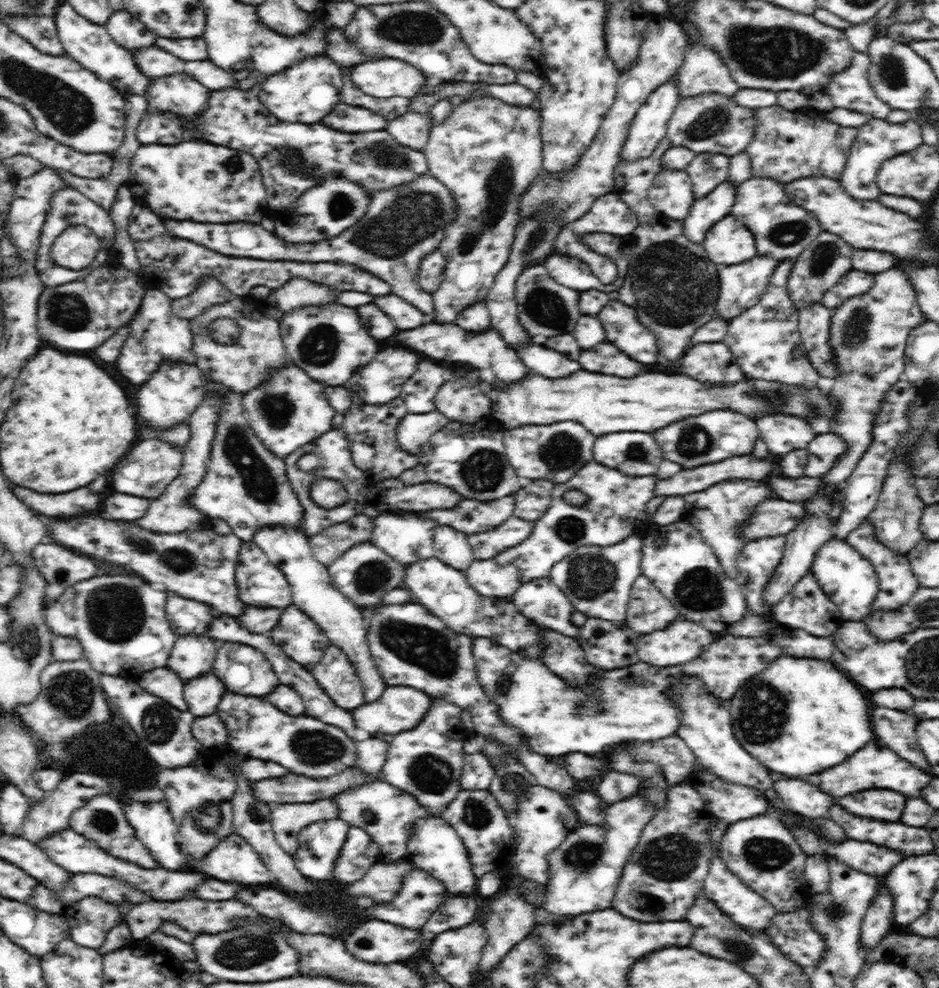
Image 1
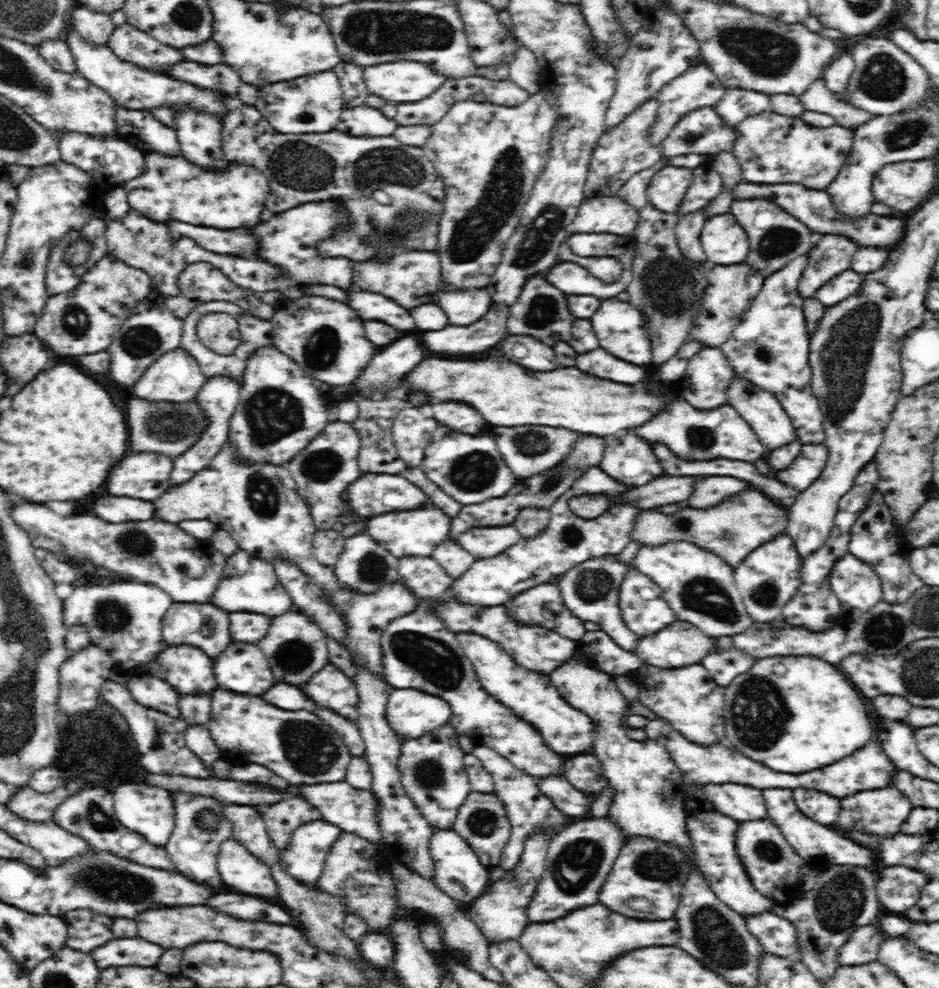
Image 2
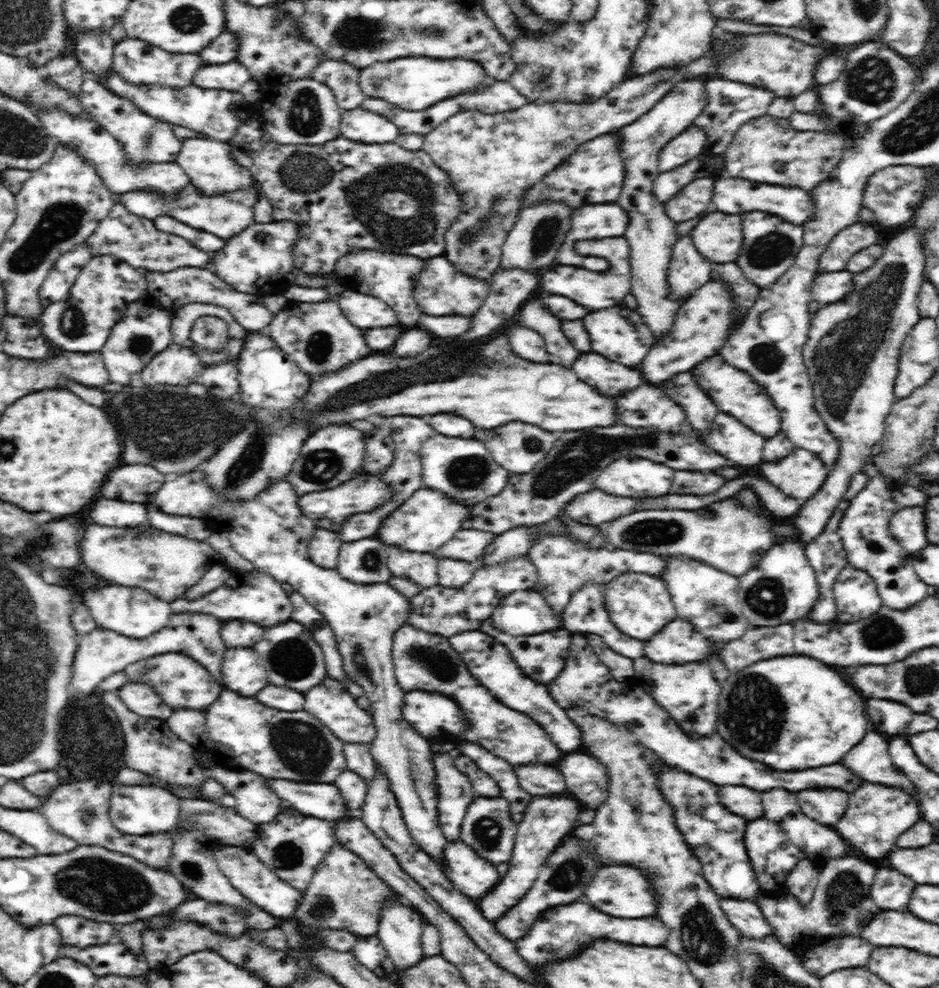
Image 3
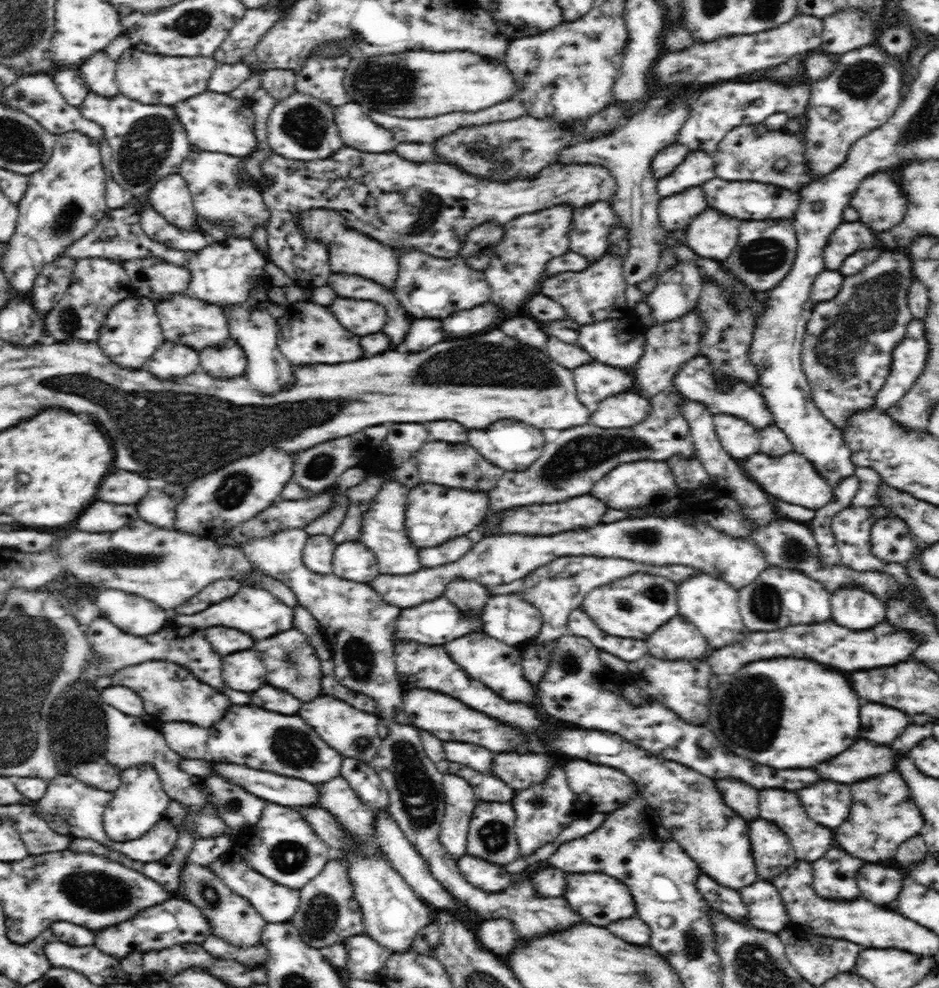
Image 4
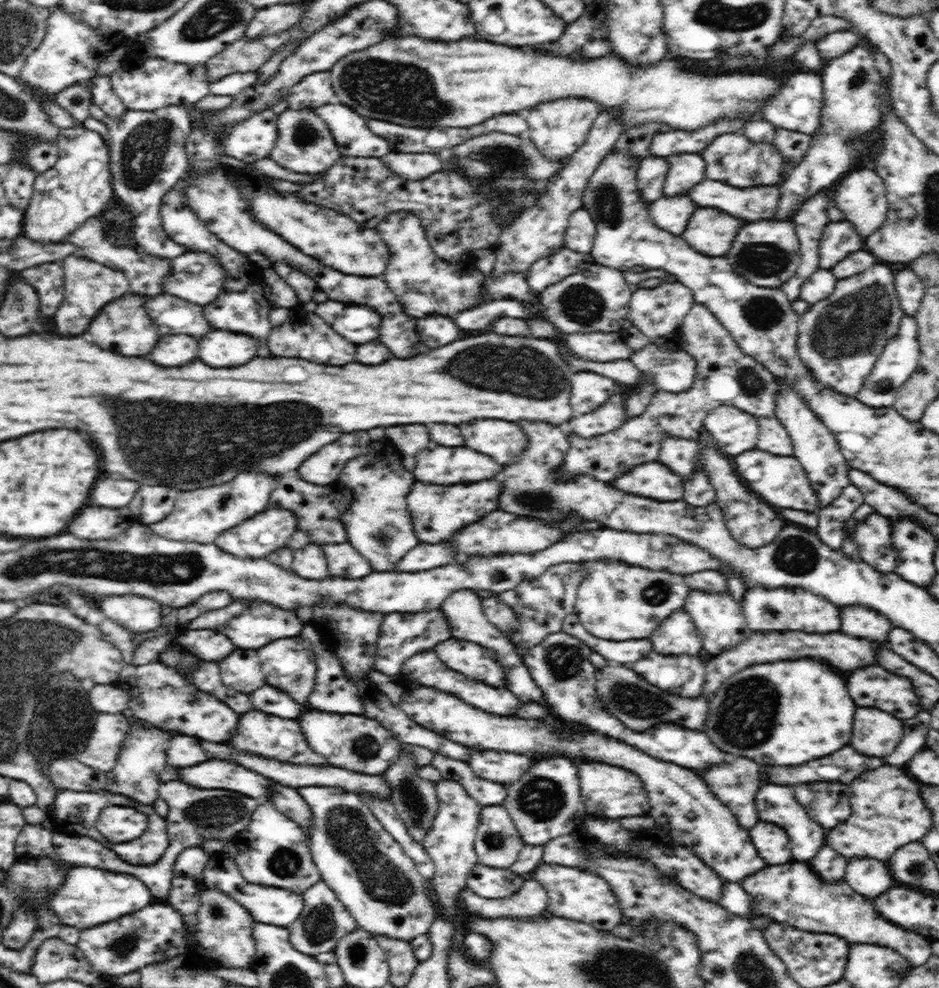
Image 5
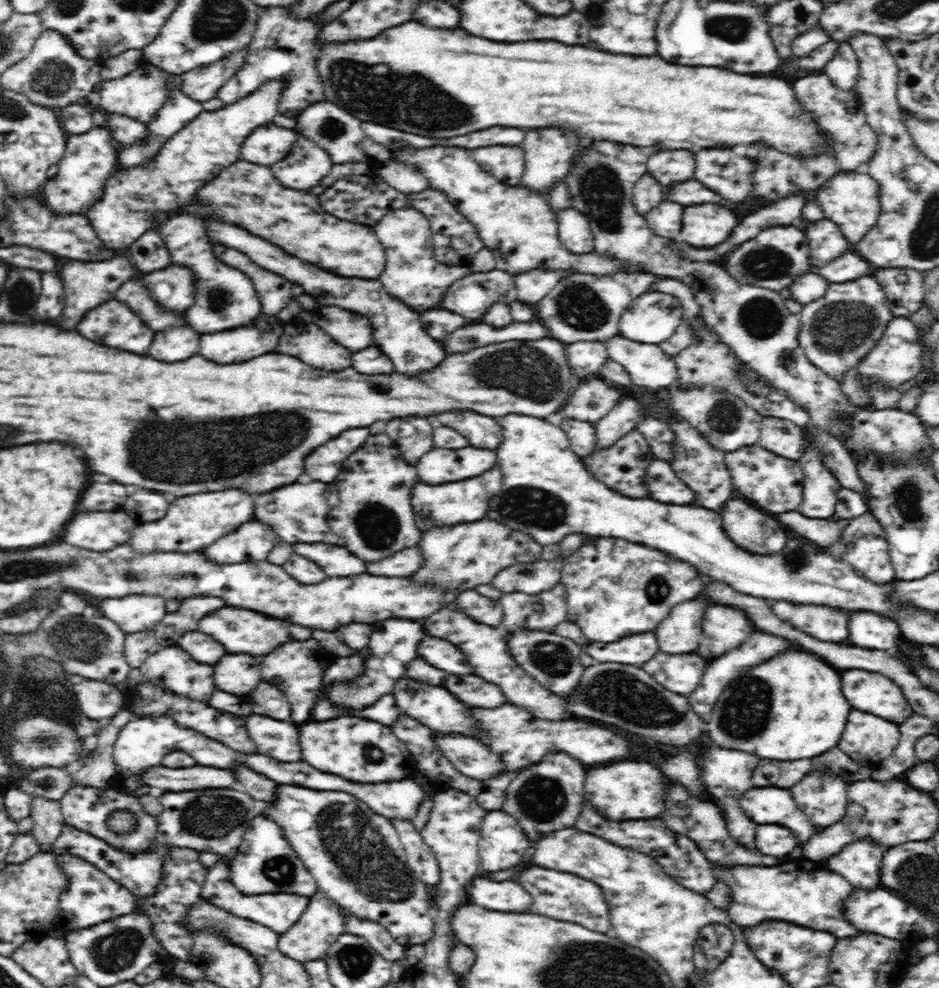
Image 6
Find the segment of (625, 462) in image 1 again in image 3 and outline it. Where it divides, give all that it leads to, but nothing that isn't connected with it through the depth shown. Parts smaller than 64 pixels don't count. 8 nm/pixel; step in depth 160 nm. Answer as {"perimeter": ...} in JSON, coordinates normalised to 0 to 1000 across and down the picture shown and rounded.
{"perimeter":[[[667,462],[652,467],[633,485],[633,494],[654,502],[690,504],[714,498],[718,476],[688,464]]]}

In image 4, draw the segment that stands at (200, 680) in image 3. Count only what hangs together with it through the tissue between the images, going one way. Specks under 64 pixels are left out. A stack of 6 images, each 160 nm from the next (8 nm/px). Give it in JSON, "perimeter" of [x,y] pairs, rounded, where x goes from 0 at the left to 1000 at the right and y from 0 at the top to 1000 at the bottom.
{"perimeter":[[[160,668],[151,672],[136,674],[119,682],[119,693],[134,694],[152,705],[152,714],[158,724],[167,732],[196,731],[213,737],[226,737],[234,729],[234,721],[243,717],[243,706],[222,692],[209,688],[196,673],[181,668]]]}

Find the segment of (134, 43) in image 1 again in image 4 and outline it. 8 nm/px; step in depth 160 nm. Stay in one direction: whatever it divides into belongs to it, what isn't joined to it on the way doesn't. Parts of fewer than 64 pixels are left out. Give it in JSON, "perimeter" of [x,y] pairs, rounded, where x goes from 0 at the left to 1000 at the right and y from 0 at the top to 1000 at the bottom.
{"perimeter":[[[140,48],[126,59],[122,80],[127,93],[138,101],[151,105],[182,107],[188,102],[200,101],[200,98],[223,91],[222,79],[234,66],[224,57],[173,57]]]}

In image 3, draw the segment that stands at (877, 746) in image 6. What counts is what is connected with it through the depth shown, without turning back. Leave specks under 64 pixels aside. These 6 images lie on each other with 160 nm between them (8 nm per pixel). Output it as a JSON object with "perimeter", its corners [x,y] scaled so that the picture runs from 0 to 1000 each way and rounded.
{"perimeter":[[[924,709],[922,713],[929,735],[946,745],[954,745],[954,741],[965,741],[965,735],[974,723],[967,715],[948,709]]]}

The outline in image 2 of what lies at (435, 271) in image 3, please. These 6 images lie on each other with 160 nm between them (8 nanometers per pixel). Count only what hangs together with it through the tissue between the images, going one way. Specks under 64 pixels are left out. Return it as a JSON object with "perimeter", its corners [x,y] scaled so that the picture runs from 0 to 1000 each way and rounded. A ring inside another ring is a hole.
{"perimeter":[[[471,283],[468,289],[469,296],[464,298],[462,308],[473,312],[479,328],[492,331],[505,328],[524,312],[524,302],[517,291],[501,295],[474,294]],[[473,298],[481,298],[481,300],[473,300]]]}

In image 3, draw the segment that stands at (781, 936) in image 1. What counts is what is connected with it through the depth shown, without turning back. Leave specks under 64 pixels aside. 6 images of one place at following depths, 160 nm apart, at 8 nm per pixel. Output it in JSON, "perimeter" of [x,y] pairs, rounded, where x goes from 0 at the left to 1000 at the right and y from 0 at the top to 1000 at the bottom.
{"perimeter":[[[767,908],[766,915],[773,923],[775,931],[787,940],[790,948],[803,950],[824,948],[821,937],[803,912]]]}

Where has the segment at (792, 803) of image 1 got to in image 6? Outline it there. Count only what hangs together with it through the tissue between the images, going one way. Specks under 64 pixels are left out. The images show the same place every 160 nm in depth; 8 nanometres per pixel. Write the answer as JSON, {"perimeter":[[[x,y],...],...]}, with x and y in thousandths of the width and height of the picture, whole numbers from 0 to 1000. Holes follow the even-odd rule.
{"perimeter":[[[863,781],[848,796],[843,796],[841,802],[852,820],[860,824],[867,834],[884,836],[892,832],[901,822],[901,796],[903,794],[890,783]],[[892,820],[897,820],[897,826]]]}

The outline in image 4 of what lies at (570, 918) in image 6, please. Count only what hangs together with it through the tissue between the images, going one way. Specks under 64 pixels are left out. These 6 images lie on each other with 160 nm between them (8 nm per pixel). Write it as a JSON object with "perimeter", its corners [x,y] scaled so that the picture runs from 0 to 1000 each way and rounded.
{"perimeter":[[[643,883],[607,884],[603,890],[600,908],[613,923],[622,923],[622,929],[626,927],[626,935],[633,937],[647,937],[650,933],[671,929],[677,923],[671,898],[662,890],[647,887]]]}

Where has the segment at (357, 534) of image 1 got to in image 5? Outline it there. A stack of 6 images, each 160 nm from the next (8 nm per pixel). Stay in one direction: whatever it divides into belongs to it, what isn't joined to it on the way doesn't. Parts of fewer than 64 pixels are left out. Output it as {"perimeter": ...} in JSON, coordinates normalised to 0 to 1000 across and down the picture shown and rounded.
{"perimeter":[[[328,550],[321,556],[315,556],[312,575],[313,581],[330,588],[343,587],[353,583],[348,564],[341,551]]]}

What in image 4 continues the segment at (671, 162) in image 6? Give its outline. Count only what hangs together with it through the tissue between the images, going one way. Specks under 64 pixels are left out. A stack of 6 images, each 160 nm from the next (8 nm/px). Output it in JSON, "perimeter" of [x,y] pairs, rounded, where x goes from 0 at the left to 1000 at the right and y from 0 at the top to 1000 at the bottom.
{"perimeter":[[[736,153],[711,177],[700,183],[700,195],[703,200],[709,200],[728,194],[732,190],[749,187],[763,180],[760,174],[761,162],[750,153]]]}

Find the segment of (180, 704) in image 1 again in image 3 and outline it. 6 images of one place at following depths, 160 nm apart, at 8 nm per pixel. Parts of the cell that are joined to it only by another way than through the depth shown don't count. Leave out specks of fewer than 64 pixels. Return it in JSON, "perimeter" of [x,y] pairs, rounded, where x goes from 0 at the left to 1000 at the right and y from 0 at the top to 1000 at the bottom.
{"perimeter":[[[155,689],[133,691],[125,698],[126,704],[140,721],[151,726],[178,728],[184,721],[164,693]]]}

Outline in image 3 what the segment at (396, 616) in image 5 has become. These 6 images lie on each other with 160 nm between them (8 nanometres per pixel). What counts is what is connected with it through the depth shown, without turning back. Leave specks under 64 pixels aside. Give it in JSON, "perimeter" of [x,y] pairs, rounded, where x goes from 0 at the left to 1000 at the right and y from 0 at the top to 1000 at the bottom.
{"perimeter":[[[554,563],[535,571],[511,573],[492,595],[475,595],[469,591],[450,596],[437,606],[438,621],[432,630],[458,641],[480,645],[488,640],[511,637],[511,632],[522,626],[530,610],[543,600],[564,598],[572,591],[573,580],[561,563]]]}

